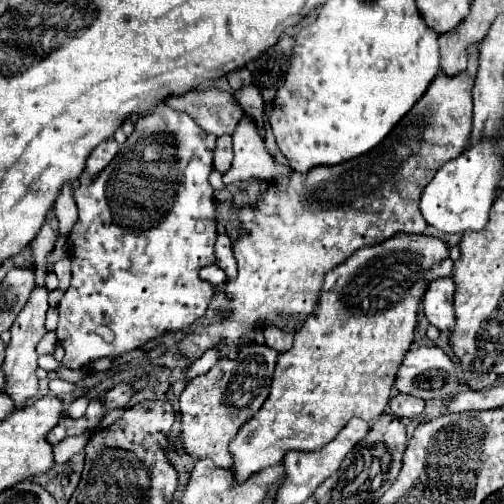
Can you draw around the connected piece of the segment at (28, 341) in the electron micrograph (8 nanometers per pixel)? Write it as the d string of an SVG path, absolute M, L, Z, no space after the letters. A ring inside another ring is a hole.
M35 285L25 307L19 311L17 319L13 321L11 325L11 341L7 345L7 351L5 351L5 363L3 363L3 371L7 375L7 383L5 383L5 391L11 393L11 399L15 401L15 407L23 407L27 399L35 397L37 395L37 343L45 337L47 329L45 329L45 313L49 309L49 289L47 287L39 287Z

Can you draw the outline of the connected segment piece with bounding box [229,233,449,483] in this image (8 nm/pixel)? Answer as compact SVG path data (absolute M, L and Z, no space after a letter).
M399 233L381 243L361 247L347 261L337 265L337 269L333 269L333 271L343 271L345 277L339 277L337 273L327 273L325 285L331 281L335 283L345 281L347 287L341 289L341 299L345 307L341 307L341 313L337 315L321 313L321 309L311 313L305 319L303 327L295 331L293 347L287 353L279 355L273 373L271 395L257 411L257 415L251 417L239 429L237 437L231 441L229 447L235 459L233 469L237 483L249 479L253 473L259 473L279 463L283 455L291 449L301 449L301 451L321 449L341 431L341 427L351 417L361 417L365 421L371 421L385 411L391 397L395 373L413 343L413 329L417 323L419 301L423 299L429 287L425 275L433 265L441 263L443 259L449 259L449 247L439 237Z

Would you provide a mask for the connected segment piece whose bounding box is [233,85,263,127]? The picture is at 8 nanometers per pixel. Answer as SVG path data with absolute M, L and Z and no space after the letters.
M249 85L249 87L243 87L243 89L235 91L233 95L239 101L239 105L243 107L243 111L247 115L251 115L263 127L263 99L261 99L259 91L253 85Z

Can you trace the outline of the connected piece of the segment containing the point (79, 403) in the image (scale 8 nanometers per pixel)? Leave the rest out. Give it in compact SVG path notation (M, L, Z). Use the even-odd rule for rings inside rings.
M83 396L76 399L71 403L66 409L66 416L71 417L72 419L78 419L84 415L88 404L90 403L91 398L89 396Z

